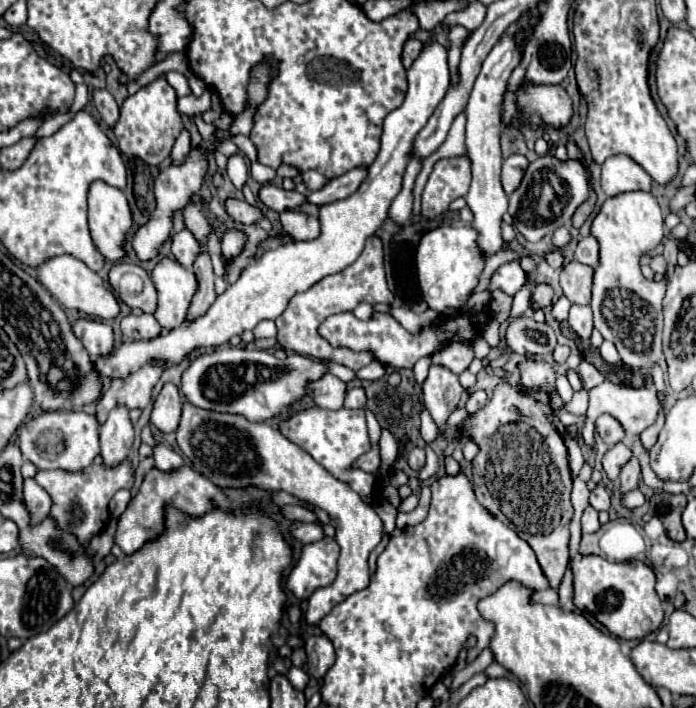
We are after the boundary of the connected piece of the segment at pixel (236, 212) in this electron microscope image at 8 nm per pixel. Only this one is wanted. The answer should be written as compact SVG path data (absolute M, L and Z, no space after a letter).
M227 200L227 214L235 220L235 222L239 222L239 224L245 224L245 226L249 226L249 224L257 224L265 214L257 208L257 206L251 206L251 204L247 204L245 200Z

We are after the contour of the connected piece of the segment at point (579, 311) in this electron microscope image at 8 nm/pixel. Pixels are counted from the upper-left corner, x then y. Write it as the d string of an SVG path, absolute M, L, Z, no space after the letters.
M571 306L571 310L569 310L569 324L583 340L587 340L591 336L591 330L593 330L591 306Z

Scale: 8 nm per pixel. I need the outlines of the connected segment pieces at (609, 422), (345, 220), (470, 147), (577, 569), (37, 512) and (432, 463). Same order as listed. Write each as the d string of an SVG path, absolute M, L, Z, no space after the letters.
M603 414L603 416L599 416L599 418L595 420L595 430L597 430L597 434L603 438L603 442L609 444L609 446L625 440L625 430L623 430L623 426L621 426L613 416L609 416L609 414Z
M439 42L423 44L421 54L415 58L411 68L407 70L409 90L405 94L405 102L387 114L383 124L381 136L381 150L375 162L369 166L367 180L359 186L359 190L339 202L323 204L319 208L319 222L321 234L313 240L305 242L285 242L277 248L263 250L241 274L241 278L229 286L221 296L217 296L215 304L207 310L205 316L183 322L179 328L157 336L149 342L129 342L121 344L113 354L95 362L95 368L101 376L111 378L125 378L127 374L139 370L149 360L163 360L165 366L179 364L191 350L199 346L221 346L227 344L231 336L243 334L245 330L253 330L261 320L271 318L275 320L285 308L287 302L303 292L309 290L315 282L325 276L337 274L347 268L363 250L363 244L369 236L377 232L377 228L387 220L389 204L401 190L401 180L407 162L411 160L411 148L415 134L427 124L429 116L443 100L449 88L449 66L447 66L447 48Z
M523 14L515 24L511 24L505 34L499 38L499 42L493 46L493 50L489 52L489 56L483 62L483 68L475 80L475 86L471 90L469 96L469 104L465 108L465 116L467 116L467 156L473 162L473 182L471 188L465 196L467 206L471 208L475 220L473 220L473 228L477 230L479 238L477 238L477 246L483 252L485 258L493 256L495 252L499 252L503 248L503 238L501 238L501 222L503 222L503 214L507 212L507 194L501 186L499 174L501 174L501 146L499 146L499 132L501 132L501 102L503 96L507 92L507 80L511 76L511 72L517 68L519 64L519 54L513 42L513 36L517 30L527 26L527 14Z
M581 556L579 560L575 560L571 564L573 568L573 586L575 586L575 606L581 610L581 612L589 612L591 616L595 616L613 636L617 638L625 638L625 640L641 640L645 638L647 634L651 634L653 630L657 630L663 622L663 608L661 608L661 600L655 592L655 572L643 564L643 562L637 562L637 560L631 560L631 562L609 562L601 556Z
M33 478L25 480L25 506L27 506L33 522L43 520L51 510L49 494Z
M431 444L425 446L425 452L427 452L427 464L425 464L423 470L419 472L419 480L433 478L433 476L437 476L437 472L439 472L439 456L431 450Z

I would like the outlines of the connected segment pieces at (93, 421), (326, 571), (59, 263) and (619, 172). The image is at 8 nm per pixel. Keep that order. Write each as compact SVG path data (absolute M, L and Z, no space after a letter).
M43 412L17 430L17 440L23 450L23 458L33 462L39 470L69 470L77 472L95 460L99 454L97 418L85 412Z
M331 536L301 548L299 560L287 576L287 588L297 600L307 600L317 588L329 586L337 576L339 544Z
M69 254L47 258L47 262L41 262L35 268L35 272L37 272L37 280L65 308L75 308L79 312L85 312L85 314L91 314L91 316L99 316L99 318L105 318L105 320L111 320L111 318L115 318L119 314L119 302L113 296L113 292L109 288L105 288L103 280L97 276L97 272L87 268L81 260L77 260L77 258L69 256Z
M615 154L601 166L601 188L607 196L631 190L651 190L651 176L627 154Z

